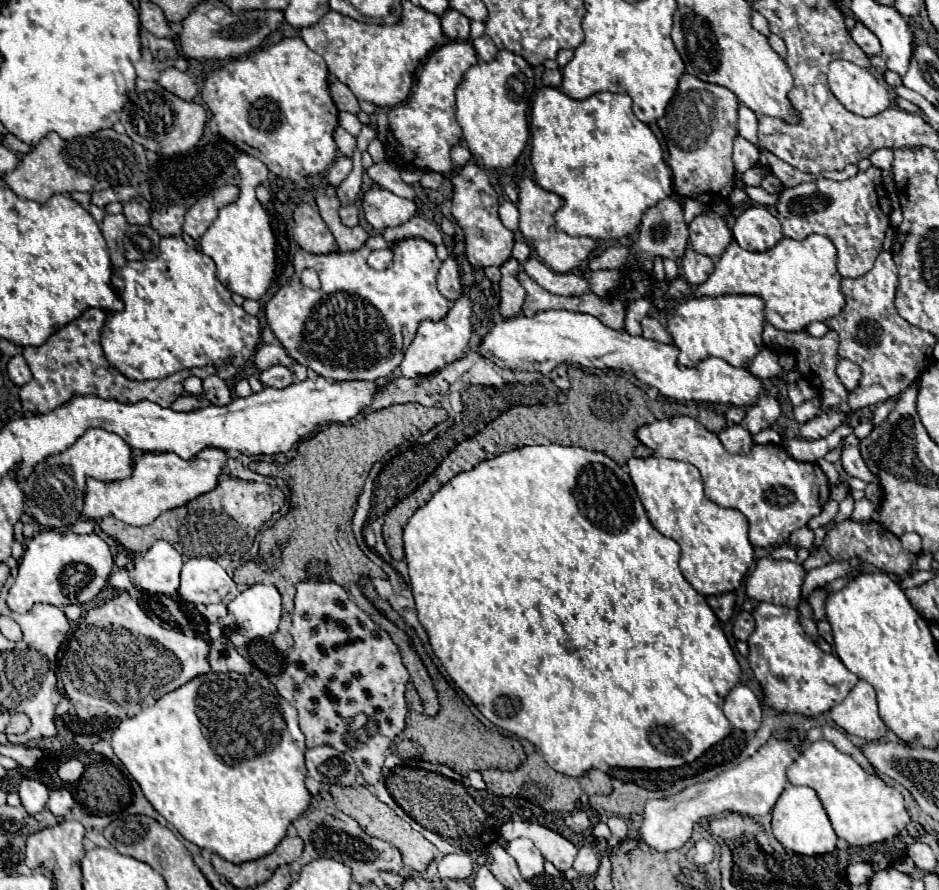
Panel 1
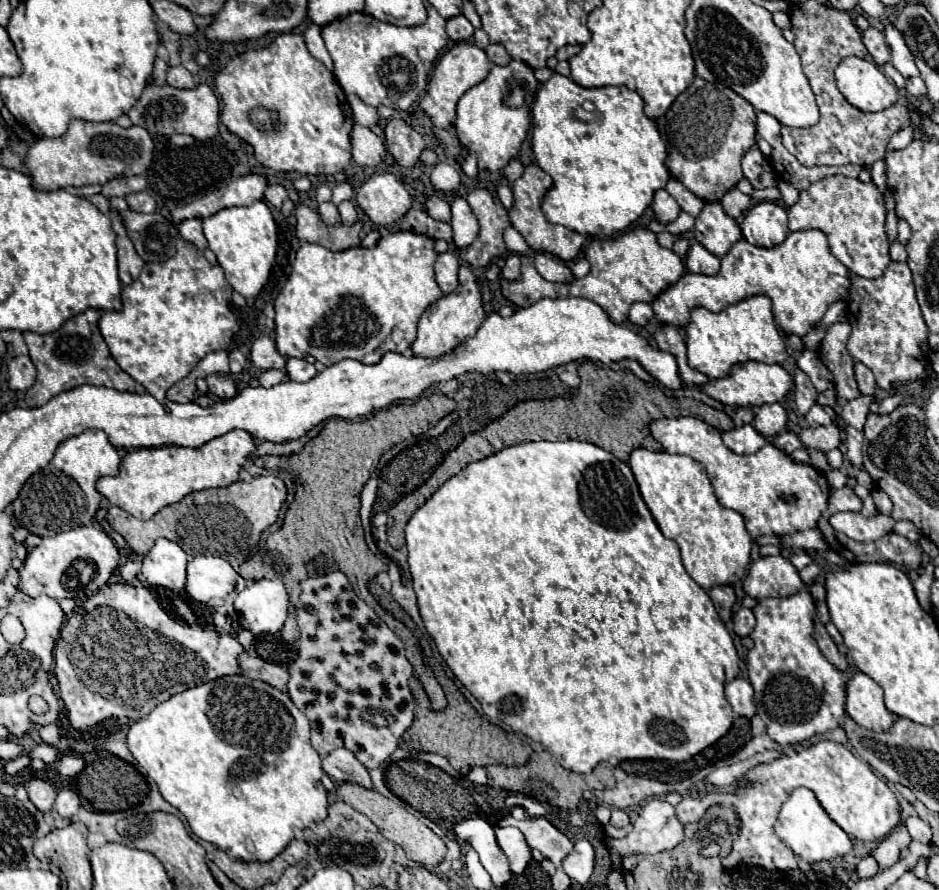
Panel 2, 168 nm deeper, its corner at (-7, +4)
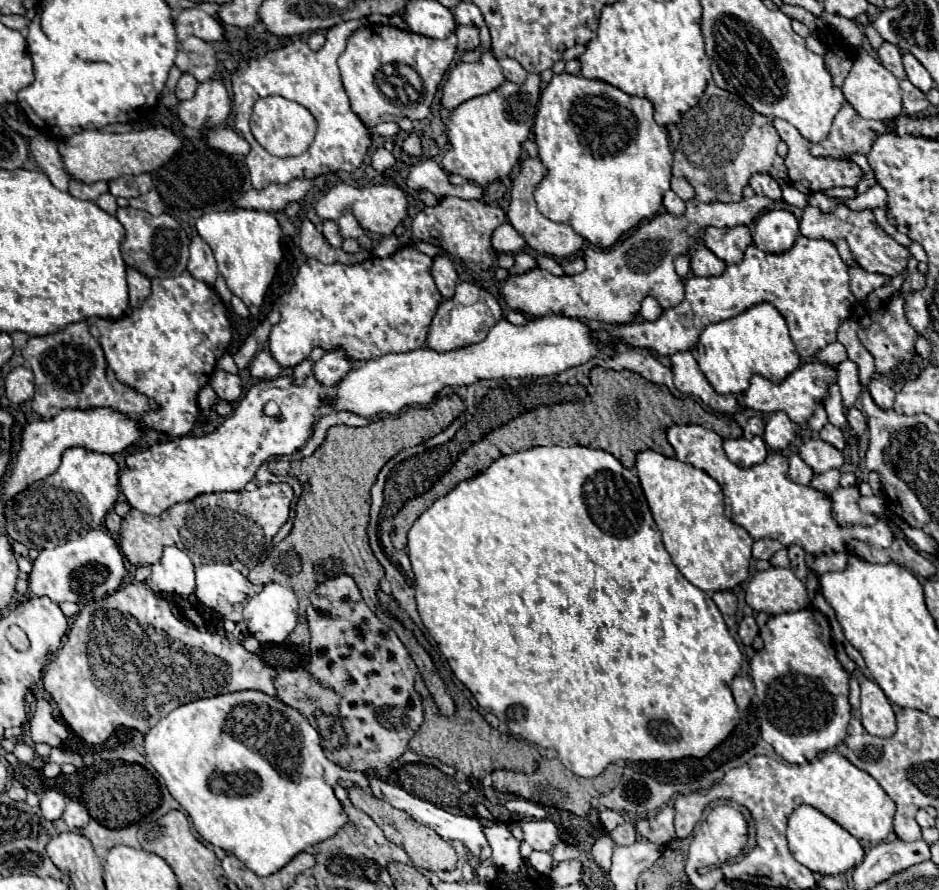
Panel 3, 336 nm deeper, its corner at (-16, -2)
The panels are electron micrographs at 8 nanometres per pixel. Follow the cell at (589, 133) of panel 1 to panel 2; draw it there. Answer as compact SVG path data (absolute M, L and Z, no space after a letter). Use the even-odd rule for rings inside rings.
M553 74L537 92L533 104L533 154L543 172L553 178L553 188L543 198L543 212L549 222L561 224L585 236L611 236L629 228L651 204L657 190L671 180L665 158L667 148L651 118L643 114L643 100L625 86L583 88L571 78Z

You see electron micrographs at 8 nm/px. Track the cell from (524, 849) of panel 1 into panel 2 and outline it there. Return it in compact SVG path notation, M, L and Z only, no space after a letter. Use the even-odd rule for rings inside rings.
M495 826L495 836L497 836L501 850L511 860L511 870L515 874L521 874L533 858L525 836L519 832L519 828L511 828L511 826L509 828L497 828Z

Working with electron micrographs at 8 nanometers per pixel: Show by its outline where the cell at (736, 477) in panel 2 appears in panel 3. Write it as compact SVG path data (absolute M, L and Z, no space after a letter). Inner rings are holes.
M672 426L668 430L668 442L676 450L676 458L710 474L724 490L724 514L734 524L742 526L754 540L774 538L784 546L798 544L810 554L846 552L848 540L860 540L876 548L888 548L892 544L892 532L886 520L878 520L874 526L842 528L832 518L832 500L814 490L786 478L788 458L780 452L770 452L768 458L754 468L738 468L732 464L722 448L722 438L704 426Z

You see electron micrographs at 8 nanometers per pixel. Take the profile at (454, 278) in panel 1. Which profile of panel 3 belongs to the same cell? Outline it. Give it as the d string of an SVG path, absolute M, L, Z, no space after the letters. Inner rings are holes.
M434 256L430 272L432 272L432 278L434 278L434 284L436 284L438 292L444 298L450 298L454 294L456 282L458 282L458 274L456 274L450 258L448 256Z

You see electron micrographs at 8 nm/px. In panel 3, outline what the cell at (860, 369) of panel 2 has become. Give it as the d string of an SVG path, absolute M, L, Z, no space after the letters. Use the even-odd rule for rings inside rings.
M872 380L868 384L868 392L872 396L872 400L876 402L876 406L880 406L882 410L888 410L892 408L894 404L894 398L896 398L896 392L882 380Z

